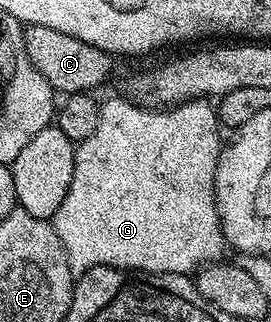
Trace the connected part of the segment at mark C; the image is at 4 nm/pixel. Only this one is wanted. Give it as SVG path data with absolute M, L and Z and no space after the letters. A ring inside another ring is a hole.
M28 25L24 31L24 38L30 63L38 67L42 79L46 79L46 83L50 83L50 87L57 94L92 93L112 73L113 54L90 43L82 43L82 39L66 35L66 31L54 31L54 27Z

